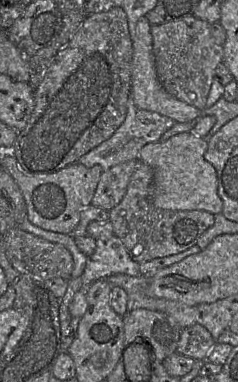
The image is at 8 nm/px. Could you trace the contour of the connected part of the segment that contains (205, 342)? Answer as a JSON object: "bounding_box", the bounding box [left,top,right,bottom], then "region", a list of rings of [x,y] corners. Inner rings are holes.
{"bounding_box":[177,324,216,360],"region":[[[195,324],[181,330],[177,352],[195,360],[206,360],[216,343],[204,326]]]}

